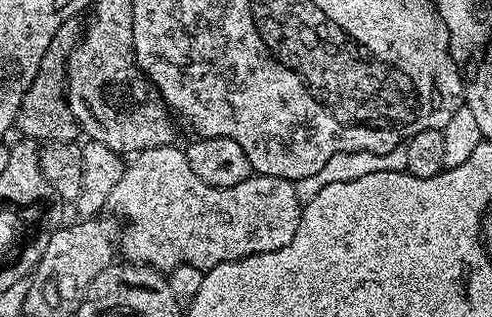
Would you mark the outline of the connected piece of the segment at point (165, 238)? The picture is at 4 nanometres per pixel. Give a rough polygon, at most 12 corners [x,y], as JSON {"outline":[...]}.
{"outline":[[178,144],[112,188],[120,250],[169,272],[276,252],[303,203],[287,178],[204,184]]}

